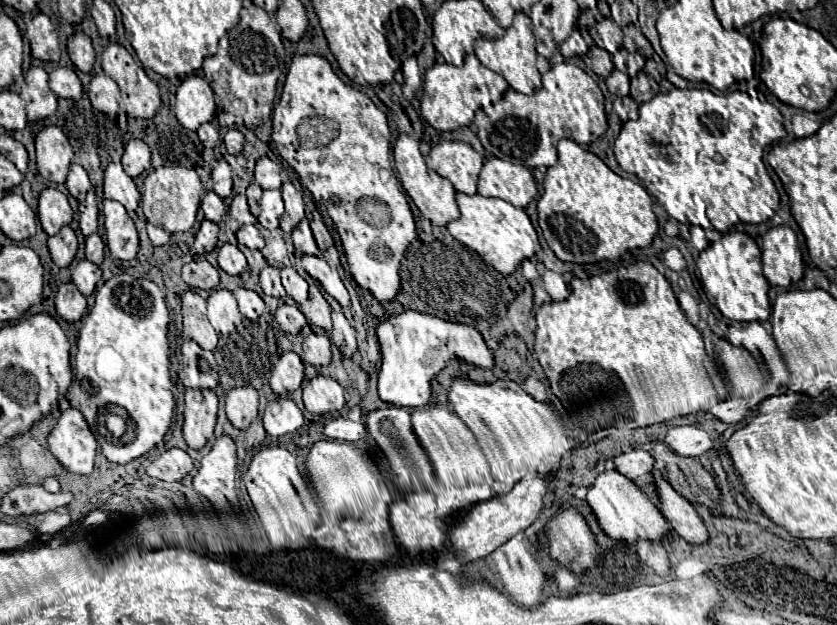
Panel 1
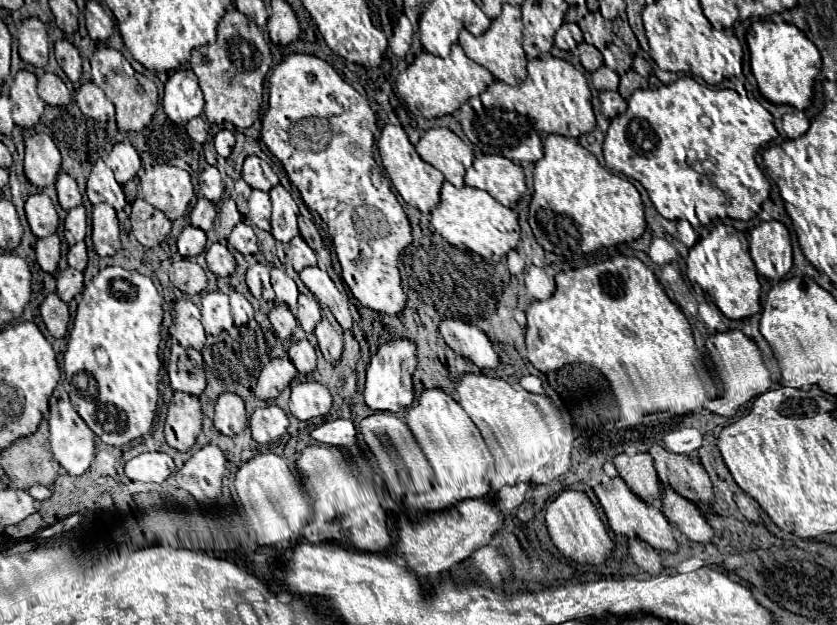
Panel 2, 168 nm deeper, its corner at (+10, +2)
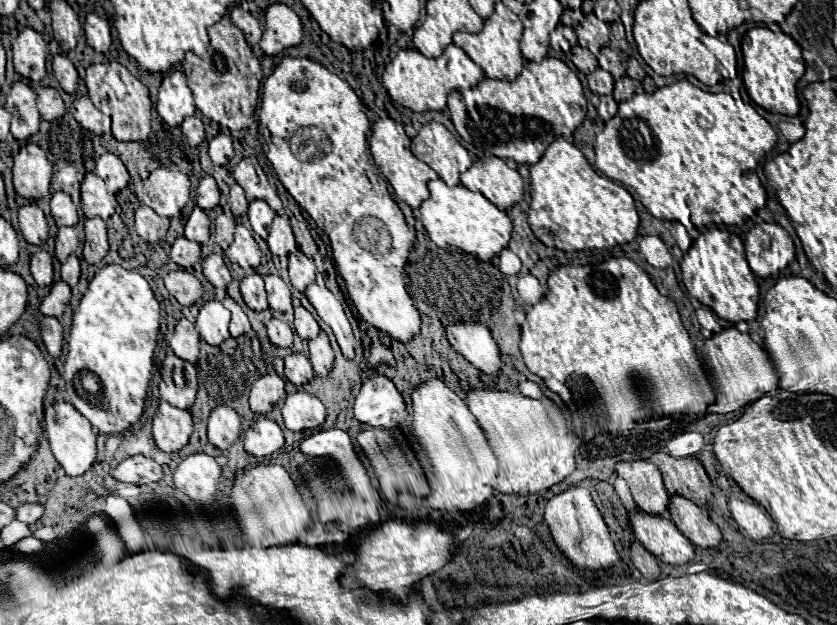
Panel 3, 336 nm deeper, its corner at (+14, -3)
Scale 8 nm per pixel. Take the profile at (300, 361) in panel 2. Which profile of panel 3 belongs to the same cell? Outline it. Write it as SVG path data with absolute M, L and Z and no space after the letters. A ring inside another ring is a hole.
M289 354L285 356L285 376L295 386L303 386L313 378L313 368L305 354Z

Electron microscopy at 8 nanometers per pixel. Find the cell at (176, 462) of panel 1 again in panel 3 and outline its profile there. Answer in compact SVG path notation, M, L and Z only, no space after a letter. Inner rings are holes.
M131 456L113 470L113 478L119 482L131 482L131 484L151 484L163 478L163 468L151 458Z

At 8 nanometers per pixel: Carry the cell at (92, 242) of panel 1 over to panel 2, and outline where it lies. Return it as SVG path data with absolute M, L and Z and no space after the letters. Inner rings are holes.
M75 243L69 253L67 253L67 263L69 267L77 269L77 271L85 271L87 267L87 249L85 249L85 243Z

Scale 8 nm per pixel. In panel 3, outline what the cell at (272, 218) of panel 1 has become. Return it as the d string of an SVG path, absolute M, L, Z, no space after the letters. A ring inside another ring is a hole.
M253 200L249 204L249 222L253 226L253 230L265 240L267 232L269 232L269 224L273 220L273 210L269 208L269 204L265 200Z

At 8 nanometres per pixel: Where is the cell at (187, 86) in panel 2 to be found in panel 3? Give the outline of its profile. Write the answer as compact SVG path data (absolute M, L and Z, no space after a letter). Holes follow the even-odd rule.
M173 70L165 74L163 84L159 88L159 100L157 100L157 114L169 124L169 126L181 126L185 116L195 114L193 94L187 86L187 78L183 72Z

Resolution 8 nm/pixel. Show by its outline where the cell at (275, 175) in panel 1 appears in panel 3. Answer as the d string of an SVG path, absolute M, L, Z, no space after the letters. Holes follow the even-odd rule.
M243 158L243 160L237 164L233 176L235 176L237 184L245 190L245 196L247 196L249 202L261 198L261 200L265 200L273 210L283 212L281 200L279 200L275 188L269 184L265 172L260 164L257 164L255 158Z

